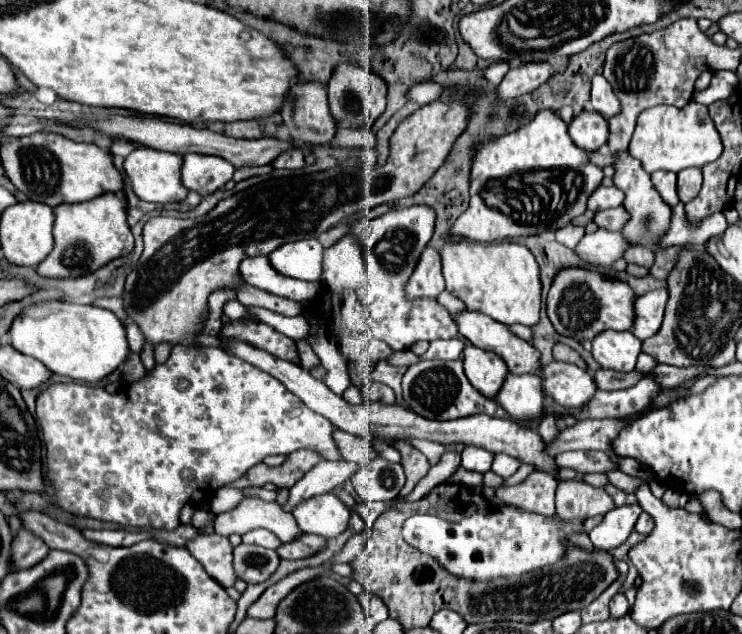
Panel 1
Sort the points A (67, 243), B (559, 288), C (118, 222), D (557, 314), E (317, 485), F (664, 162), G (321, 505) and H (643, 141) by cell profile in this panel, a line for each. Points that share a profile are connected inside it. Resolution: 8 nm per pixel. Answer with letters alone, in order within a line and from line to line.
A C
B D
E
F H
G

